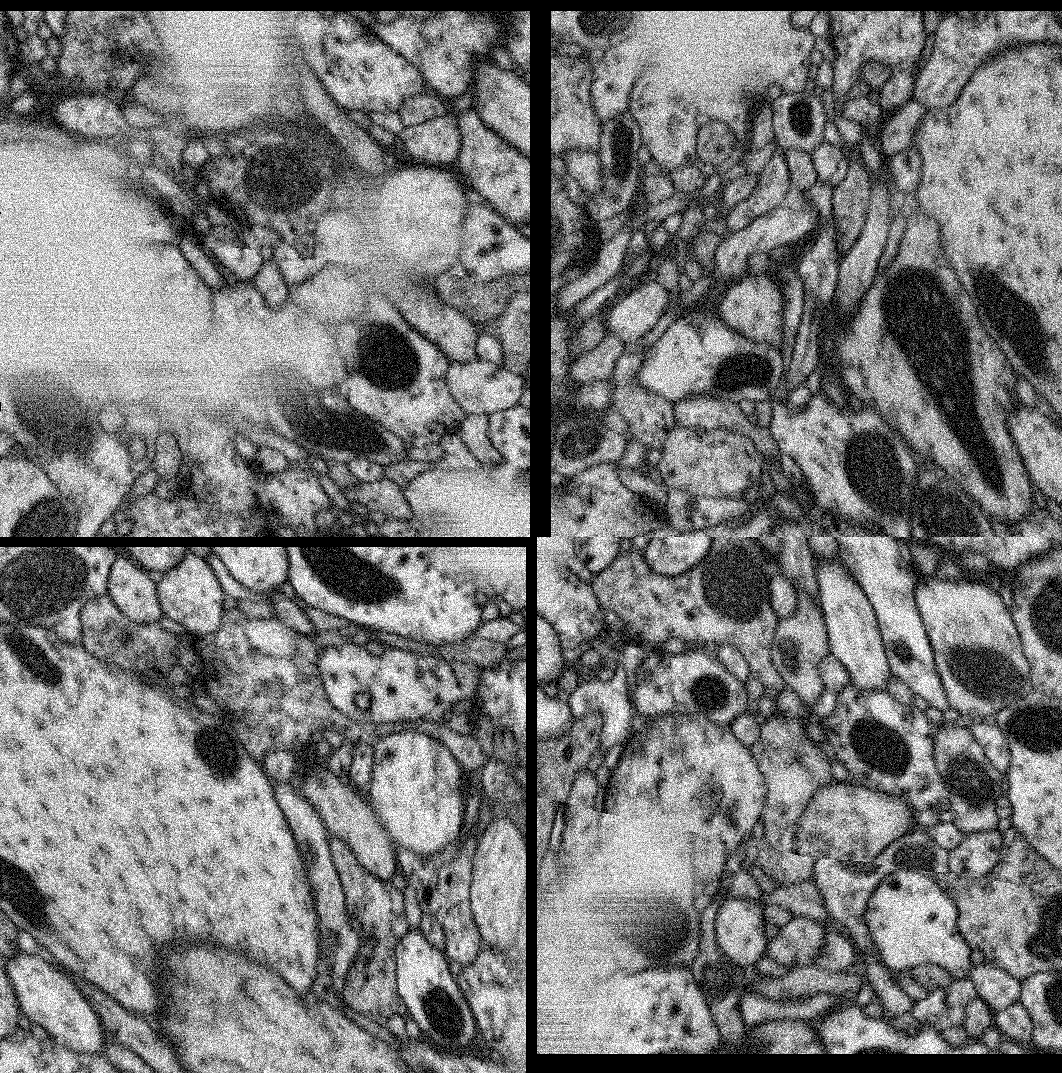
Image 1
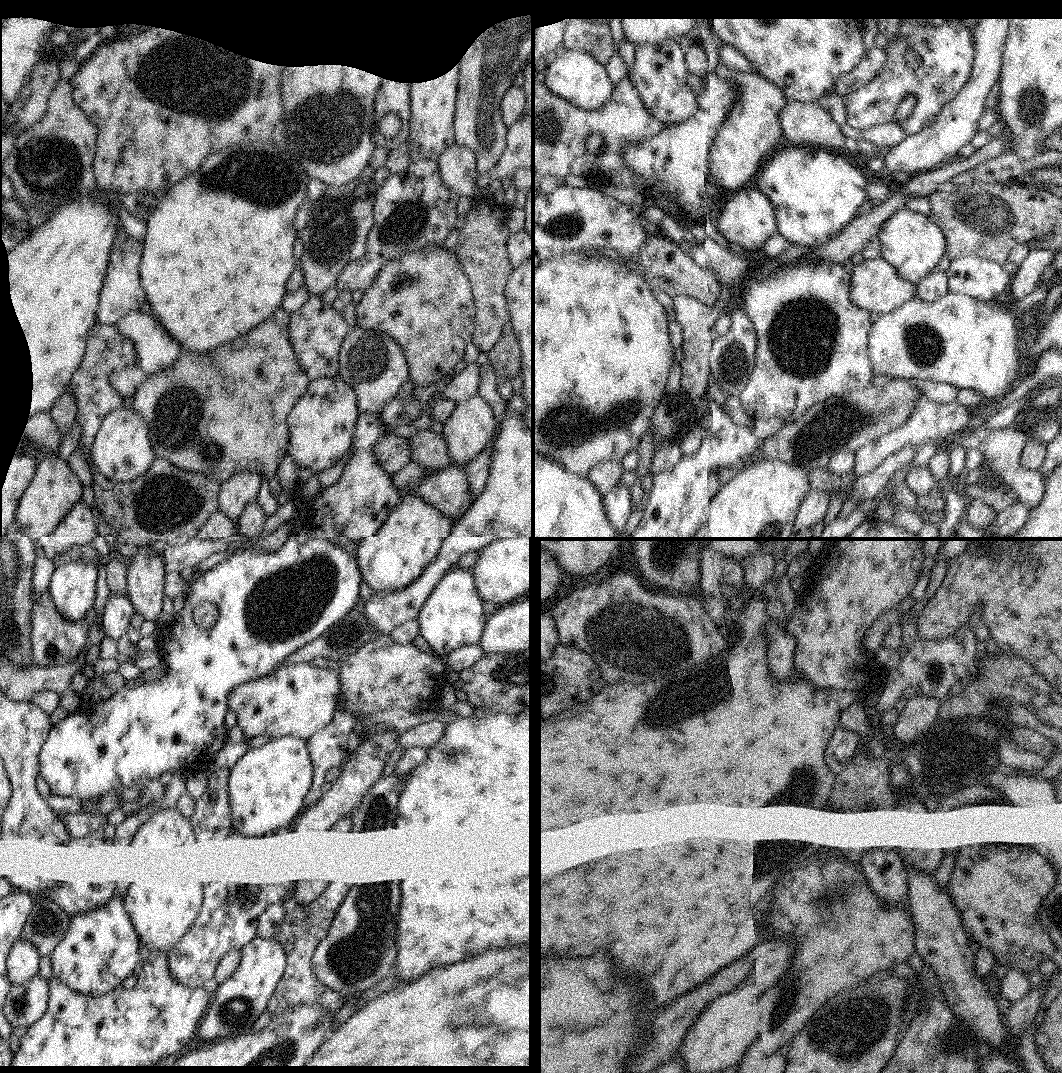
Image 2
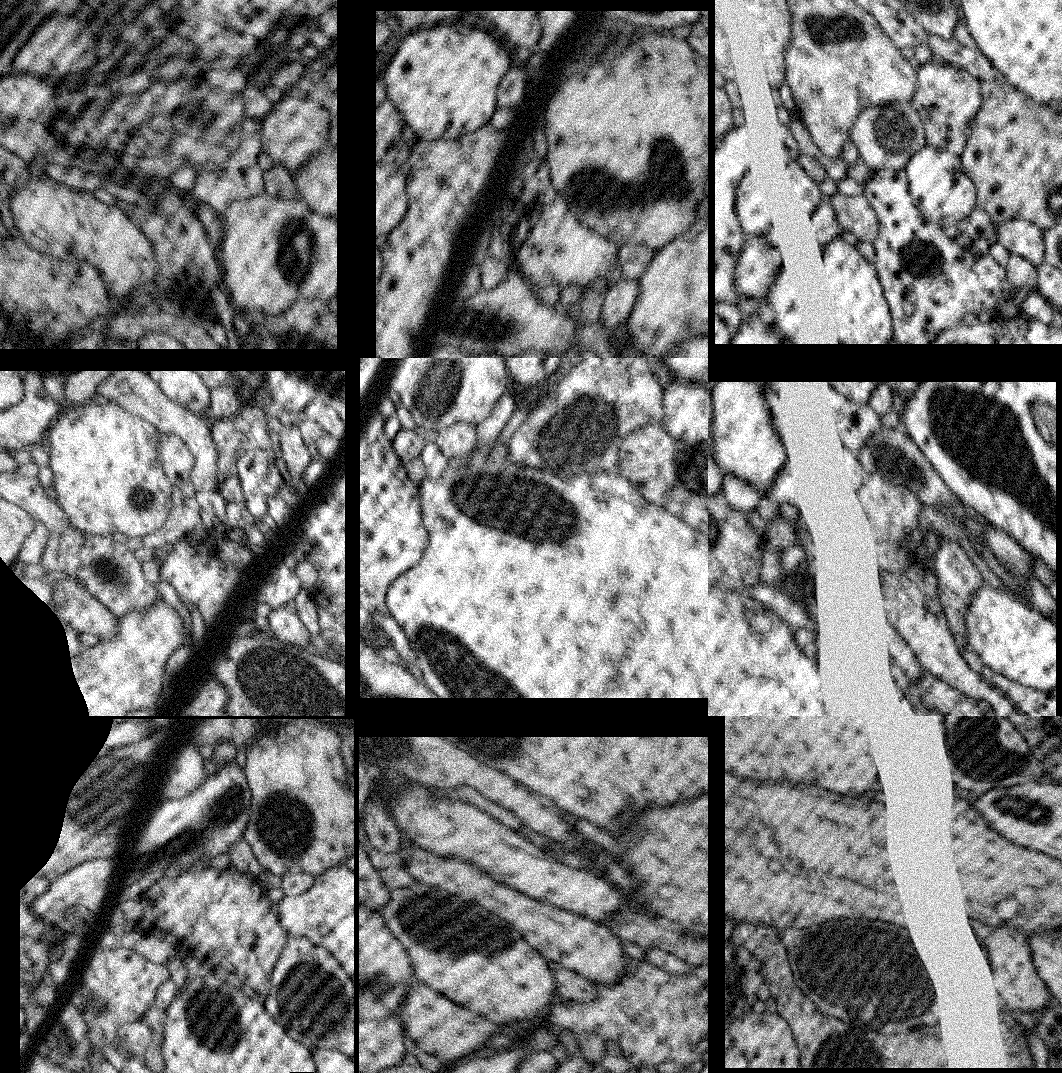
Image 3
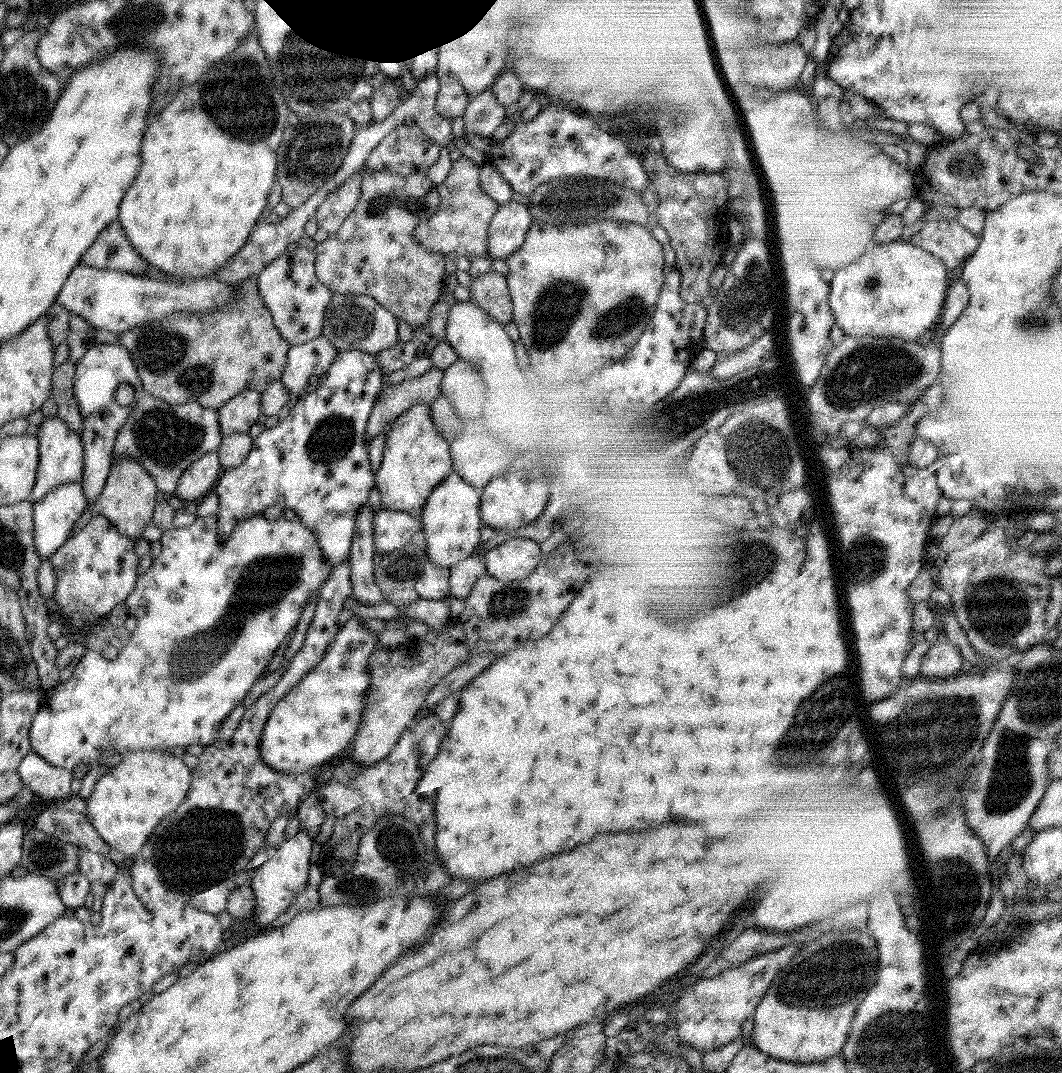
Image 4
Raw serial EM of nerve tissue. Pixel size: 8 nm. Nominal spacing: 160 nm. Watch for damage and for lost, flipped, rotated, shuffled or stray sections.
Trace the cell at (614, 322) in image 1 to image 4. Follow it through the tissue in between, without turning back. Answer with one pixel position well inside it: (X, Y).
(1047, 857)

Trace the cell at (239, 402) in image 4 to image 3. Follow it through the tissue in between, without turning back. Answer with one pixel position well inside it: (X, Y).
(1021, 239)

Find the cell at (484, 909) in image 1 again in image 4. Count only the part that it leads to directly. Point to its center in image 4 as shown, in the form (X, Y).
(131, 799)

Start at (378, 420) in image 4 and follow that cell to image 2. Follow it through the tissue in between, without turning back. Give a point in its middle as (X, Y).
(393, 452)

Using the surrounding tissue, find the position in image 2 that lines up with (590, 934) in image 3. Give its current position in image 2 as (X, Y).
(744, 1069)

